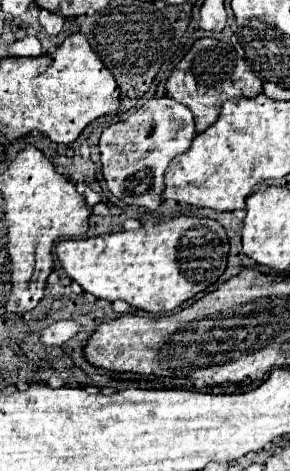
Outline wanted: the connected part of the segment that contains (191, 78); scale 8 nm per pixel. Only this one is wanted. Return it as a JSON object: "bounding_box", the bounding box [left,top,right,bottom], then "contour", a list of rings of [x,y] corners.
{"bounding_box":[167,39,263,133],"contour":[[[199,39],[189,53],[181,59],[181,63],[171,71],[167,79],[167,97],[183,103],[191,109],[195,119],[197,133],[203,133],[207,127],[211,127],[217,117],[221,105],[231,97],[257,97],[263,81],[253,75],[245,61],[235,53],[233,47],[217,41],[217,39]]]}

